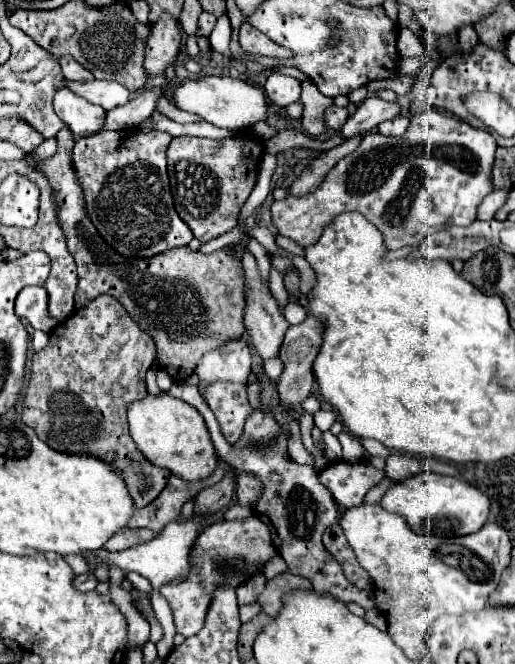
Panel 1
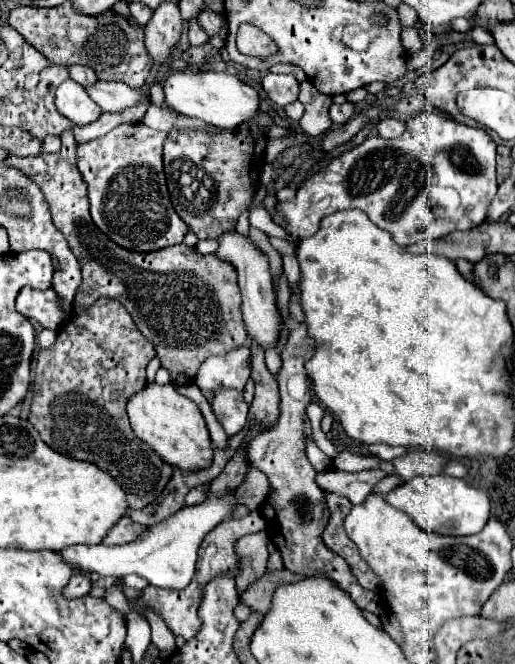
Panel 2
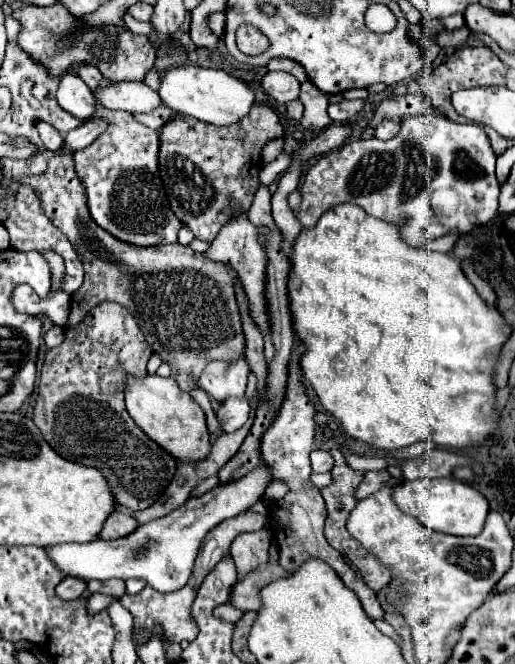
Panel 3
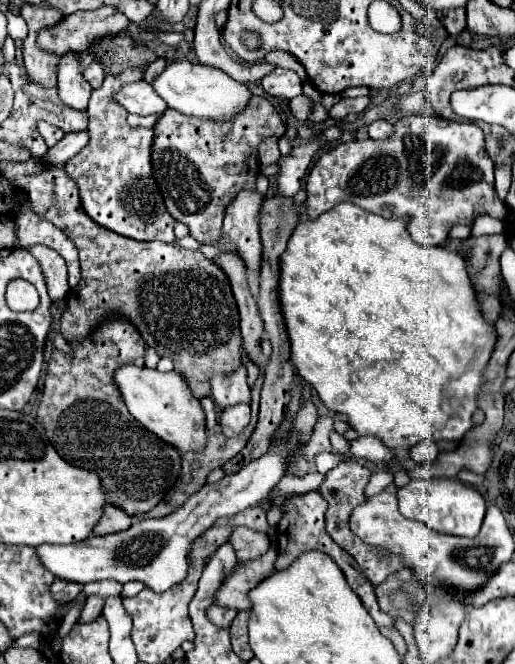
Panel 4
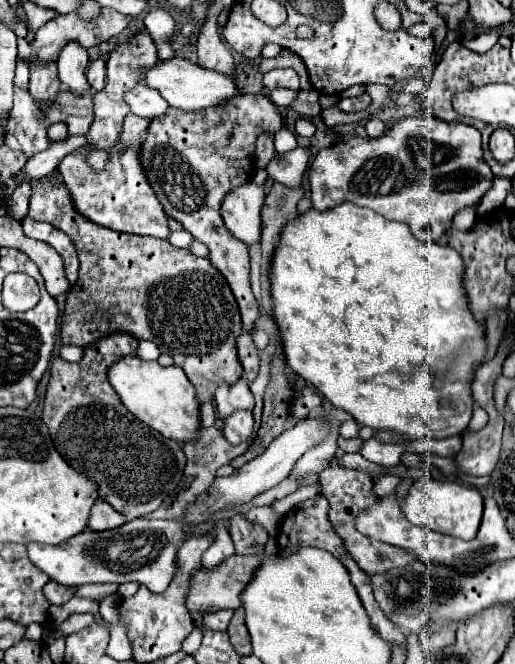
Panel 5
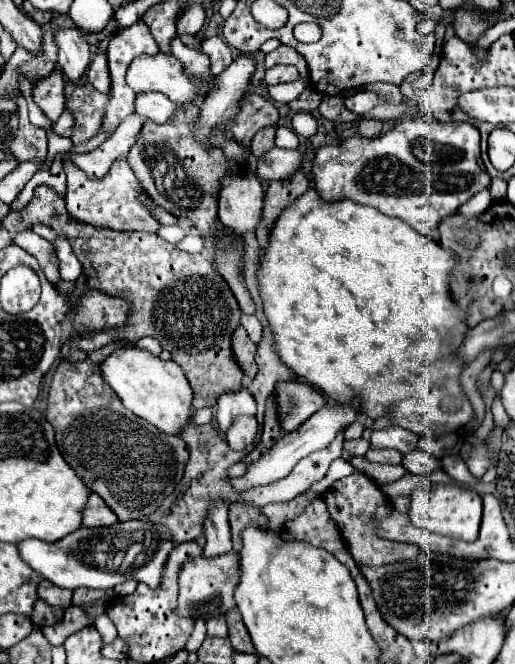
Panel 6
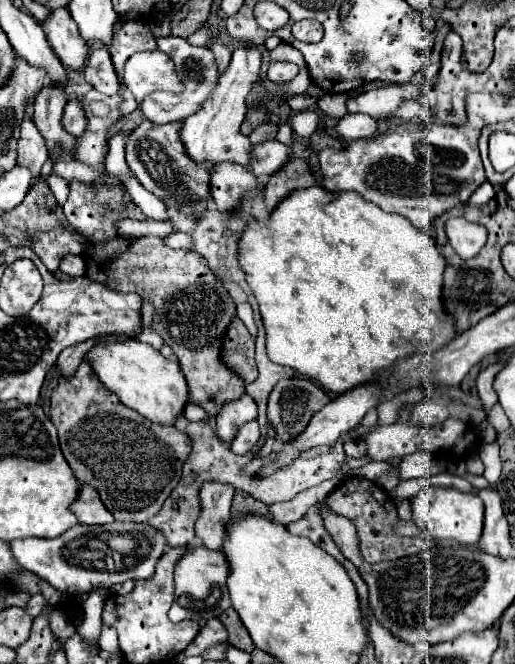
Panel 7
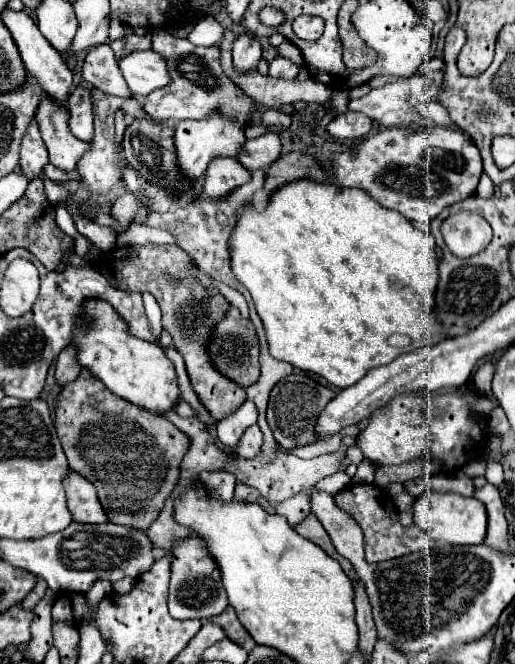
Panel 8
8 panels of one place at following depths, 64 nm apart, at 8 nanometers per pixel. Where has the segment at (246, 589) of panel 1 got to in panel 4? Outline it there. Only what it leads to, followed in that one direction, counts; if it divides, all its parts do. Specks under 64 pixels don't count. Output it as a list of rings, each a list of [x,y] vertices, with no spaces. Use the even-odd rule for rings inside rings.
[[[236,528],[236,532],[230,536],[230,544],[234,546],[236,560],[240,564],[260,558],[270,548],[270,540],[266,532],[256,532],[248,528]]]

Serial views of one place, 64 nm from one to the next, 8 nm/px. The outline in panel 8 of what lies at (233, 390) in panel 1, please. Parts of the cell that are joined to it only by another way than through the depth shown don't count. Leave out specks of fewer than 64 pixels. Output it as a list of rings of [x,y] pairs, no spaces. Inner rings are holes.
[[[254,424],[240,438],[240,442],[236,446],[236,454],[242,458],[254,458],[260,452],[260,448],[262,448],[262,432],[260,432],[258,424]]]

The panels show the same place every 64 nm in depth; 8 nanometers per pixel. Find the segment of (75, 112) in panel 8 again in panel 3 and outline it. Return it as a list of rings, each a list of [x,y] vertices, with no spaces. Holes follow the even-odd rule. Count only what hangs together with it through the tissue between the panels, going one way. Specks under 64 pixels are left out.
[[[38,124],[38,132],[40,132],[40,138],[42,138],[46,150],[54,150],[54,152],[56,152],[56,148],[60,150],[60,146],[62,146],[64,140],[62,140],[62,136],[52,126]]]

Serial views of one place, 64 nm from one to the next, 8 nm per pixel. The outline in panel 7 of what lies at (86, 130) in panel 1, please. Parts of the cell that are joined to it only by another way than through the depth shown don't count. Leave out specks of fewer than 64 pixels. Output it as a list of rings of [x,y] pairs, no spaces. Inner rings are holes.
[[[66,8],[50,10],[50,16],[42,24],[42,28],[44,28],[46,38],[52,46],[52,50],[56,52],[58,60],[74,72],[82,70],[84,62],[88,58],[88,44],[84,40],[80,40],[78,26],[70,18],[70,12]]]

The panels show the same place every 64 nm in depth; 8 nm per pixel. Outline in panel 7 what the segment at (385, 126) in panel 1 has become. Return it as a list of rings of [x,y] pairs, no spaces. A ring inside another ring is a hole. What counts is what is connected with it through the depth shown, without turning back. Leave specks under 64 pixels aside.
[[[348,114],[338,122],[336,130],[338,130],[338,134],[342,134],[344,138],[350,138],[350,140],[370,138],[378,130],[378,120],[372,116],[366,116],[366,114]]]

